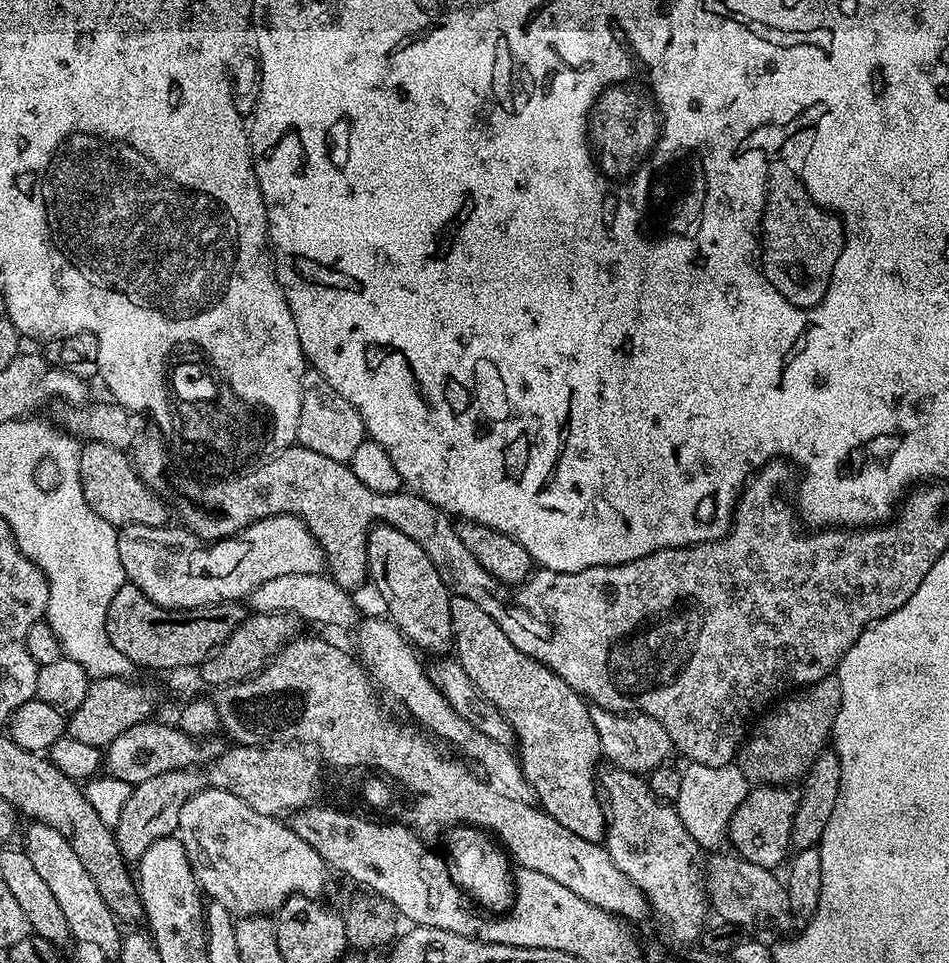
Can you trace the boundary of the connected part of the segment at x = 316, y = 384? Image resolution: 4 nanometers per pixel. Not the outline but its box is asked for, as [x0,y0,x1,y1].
[296,371,365,464]

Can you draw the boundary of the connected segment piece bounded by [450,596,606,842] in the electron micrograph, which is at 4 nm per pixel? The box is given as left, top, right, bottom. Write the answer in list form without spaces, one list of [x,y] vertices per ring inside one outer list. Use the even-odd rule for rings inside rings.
[[[452,596],[450,618],[452,619],[452,642],[455,659],[459,660],[462,670],[466,670],[466,674],[470,674],[470,682],[474,682],[476,691],[485,696],[499,712],[503,712],[504,717],[510,722],[518,744],[520,740],[520,752],[518,748],[520,769],[526,778],[526,782],[531,786],[532,795],[538,801],[539,807],[543,808],[546,814],[550,814],[550,818],[554,818],[554,822],[562,822],[562,826],[566,826],[566,830],[574,830],[574,834],[578,834],[578,838],[597,842],[603,841],[606,835],[606,809],[598,795],[598,767],[596,768],[596,763],[601,763],[602,753],[598,742],[598,730],[594,730],[592,708],[589,707],[583,696],[577,694],[570,686],[566,686],[566,682],[562,682],[562,678],[558,678],[558,674],[554,674],[546,665],[540,664],[534,658],[522,654],[522,650],[518,650],[518,646],[514,646],[514,642],[510,642],[510,638],[506,638],[506,634],[502,634],[498,622],[494,622],[494,618],[490,618],[490,614],[486,614],[486,610],[482,610],[482,606],[474,606],[474,602],[470,602],[470,598]]]

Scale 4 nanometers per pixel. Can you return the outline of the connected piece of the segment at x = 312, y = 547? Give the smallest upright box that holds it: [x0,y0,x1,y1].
[116,516,326,610]

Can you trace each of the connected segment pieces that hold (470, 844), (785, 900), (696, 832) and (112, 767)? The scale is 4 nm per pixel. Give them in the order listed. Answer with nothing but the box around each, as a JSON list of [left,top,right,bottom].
[[444,825,515,914],[706,854,794,930],[674,763,749,850],[102,723,214,786]]

